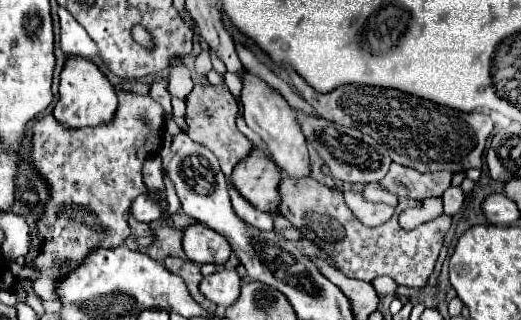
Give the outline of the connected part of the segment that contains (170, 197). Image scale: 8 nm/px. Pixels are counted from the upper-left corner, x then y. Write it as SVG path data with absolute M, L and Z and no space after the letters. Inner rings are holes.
M162 169L163 172L163 178L164 178L164 185L166 188L166 199L168 202L168 216L173 215L180 207L180 201L176 195L176 191L174 188L174 184L170 180L170 178L167 176L165 171Z

